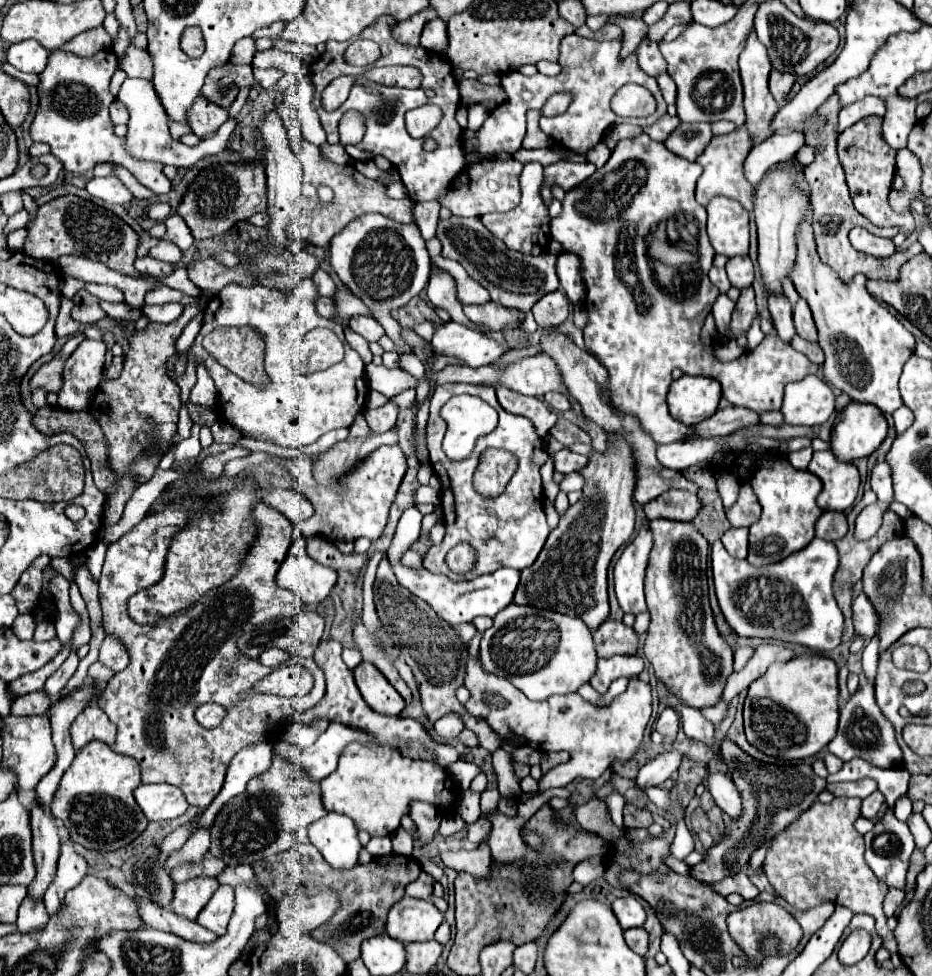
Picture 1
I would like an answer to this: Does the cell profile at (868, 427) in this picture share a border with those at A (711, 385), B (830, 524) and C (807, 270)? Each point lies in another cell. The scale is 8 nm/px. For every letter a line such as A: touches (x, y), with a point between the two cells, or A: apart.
A: apart
B: apart
C: touches (870, 403)

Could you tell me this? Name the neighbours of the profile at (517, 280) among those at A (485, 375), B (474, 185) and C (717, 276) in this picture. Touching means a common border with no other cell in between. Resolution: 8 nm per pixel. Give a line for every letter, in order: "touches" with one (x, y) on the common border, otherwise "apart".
A: apart
B: touches (465, 216)
C: apart

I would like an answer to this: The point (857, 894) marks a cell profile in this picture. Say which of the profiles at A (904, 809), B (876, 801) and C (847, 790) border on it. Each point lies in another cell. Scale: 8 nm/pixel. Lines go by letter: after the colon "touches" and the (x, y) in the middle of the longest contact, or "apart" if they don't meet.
A: apart
B: touches (861, 808)
C: touches (848, 797)

